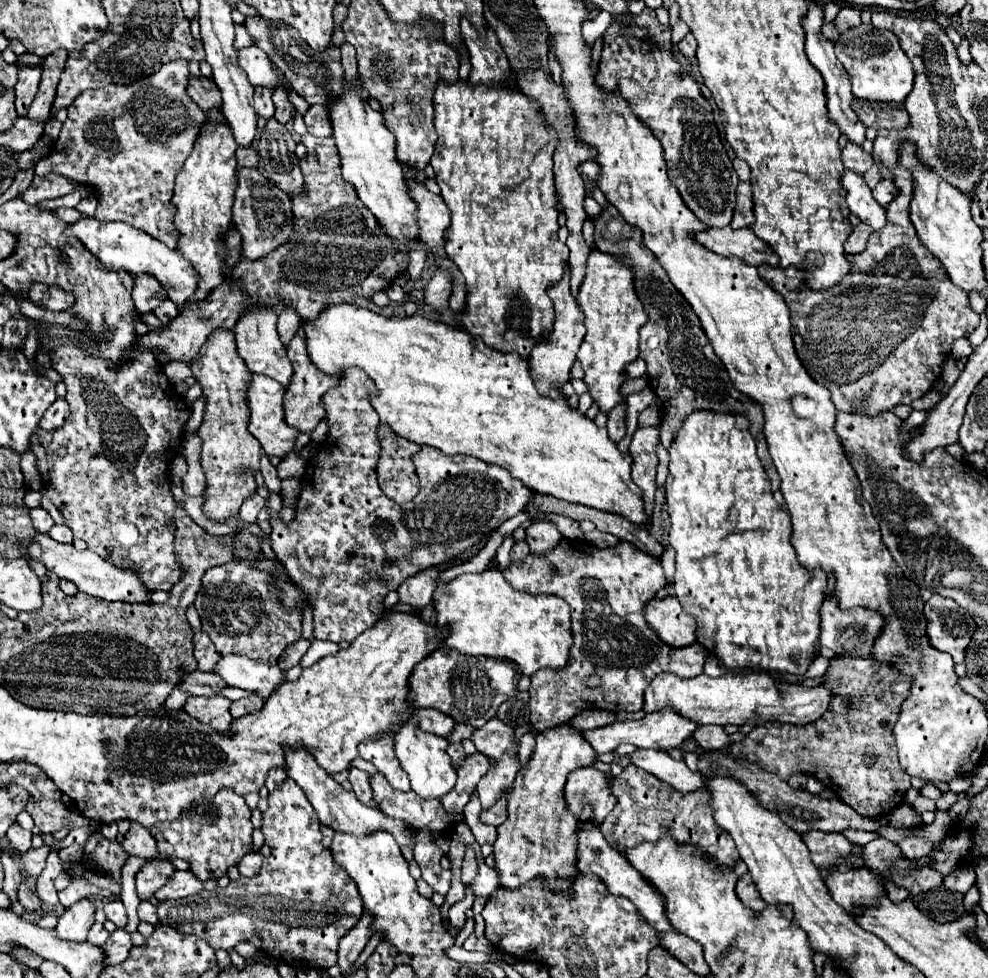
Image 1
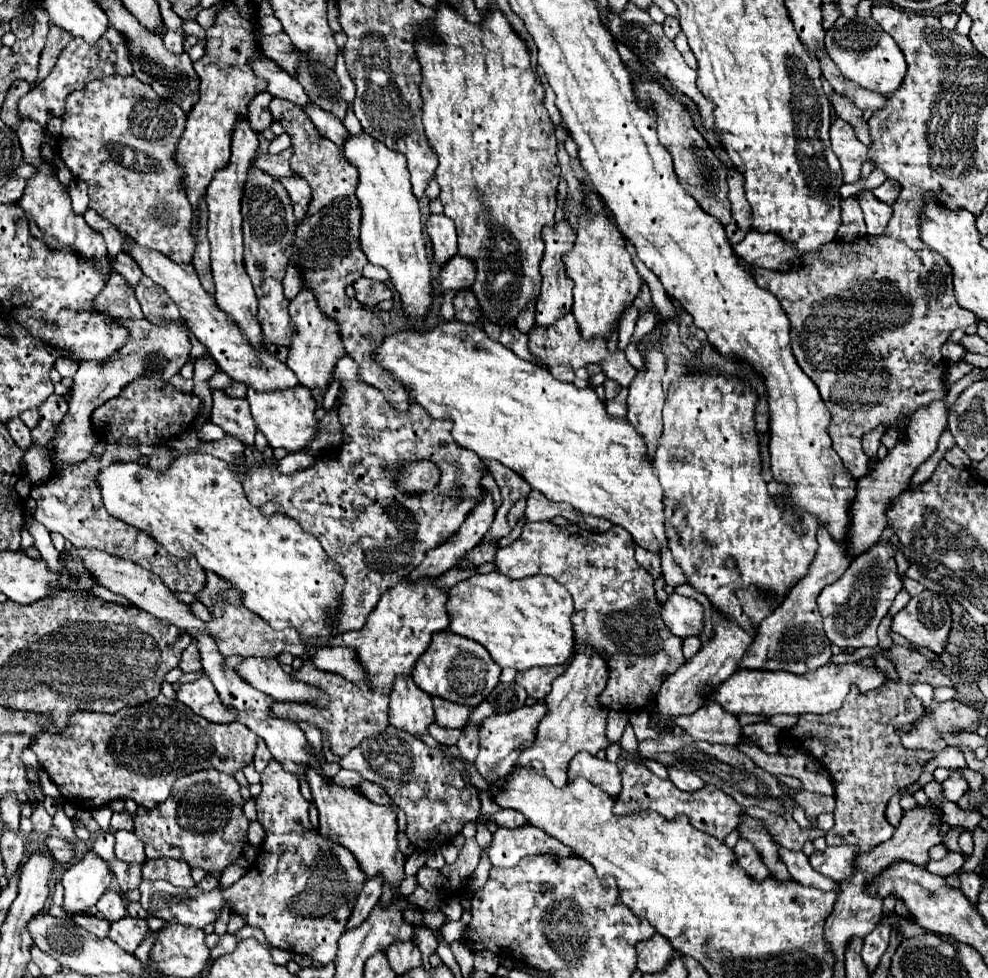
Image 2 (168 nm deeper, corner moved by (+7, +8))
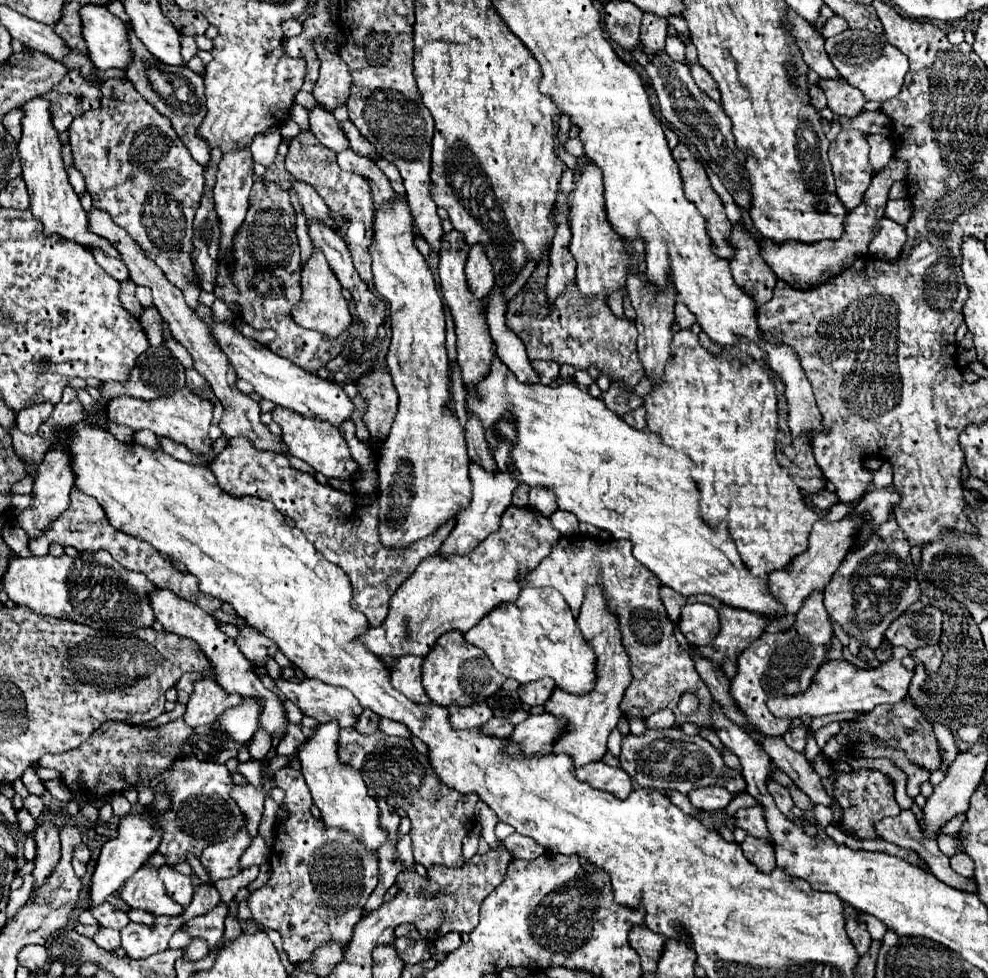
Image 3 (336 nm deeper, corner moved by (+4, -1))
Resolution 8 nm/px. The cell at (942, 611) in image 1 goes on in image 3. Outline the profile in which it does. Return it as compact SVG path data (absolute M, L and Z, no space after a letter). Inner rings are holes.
M924 606L918 612L902 614L896 618L884 636L894 646L904 646L908 650L916 650L918 646L938 644L942 634L942 612L934 606Z

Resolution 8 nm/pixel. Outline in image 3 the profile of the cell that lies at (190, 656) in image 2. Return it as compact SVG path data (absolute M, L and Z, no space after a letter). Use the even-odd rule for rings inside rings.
M188 672L188 674L184 674L184 676L180 678L180 682L176 684L178 702L180 702L180 704L186 704L186 702L188 702L190 692L192 692L192 684L194 684L196 680L200 680L200 678L204 678L204 674L198 674L198 672Z

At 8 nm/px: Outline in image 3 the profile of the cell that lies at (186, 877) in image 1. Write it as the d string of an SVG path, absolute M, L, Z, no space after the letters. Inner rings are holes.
M162 866L158 870L164 886L166 886L166 894L178 902L182 908L186 908L192 900L192 894L194 894L194 888L190 884L190 878L184 876L184 874L178 874L176 870L172 870L170 866Z

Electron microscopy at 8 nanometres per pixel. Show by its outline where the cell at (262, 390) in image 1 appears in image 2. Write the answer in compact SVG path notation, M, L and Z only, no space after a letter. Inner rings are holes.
M247 387L247 397L251 415L255 421L255 427L267 437L269 447L277 449L283 447L287 451L299 451L307 447L309 439L317 433L317 419L315 419L315 399L311 391L305 387L289 387L289 391L257 391L253 387Z

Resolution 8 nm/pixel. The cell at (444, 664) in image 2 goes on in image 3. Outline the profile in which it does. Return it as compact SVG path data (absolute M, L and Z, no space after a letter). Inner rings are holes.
M456 630L442 634L434 650L424 658L422 664L422 686L428 698L438 706L452 706L456 702L460 706L468 706L480 702L500 688L502 680L494 682L494 678L498 678L498 672L494 670L492 662L484 656L480 648L468 644L464 640L464 634Z

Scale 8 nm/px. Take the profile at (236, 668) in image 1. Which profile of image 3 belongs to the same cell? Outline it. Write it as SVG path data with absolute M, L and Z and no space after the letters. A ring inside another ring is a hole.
M280 678L276 680L276 686L302 710L302 714L318 720L320 724L338 720L340 728L348 728L356 726L356 720L360 718L362 706L346 688L328 686L320 680L308 678L300 684Z

